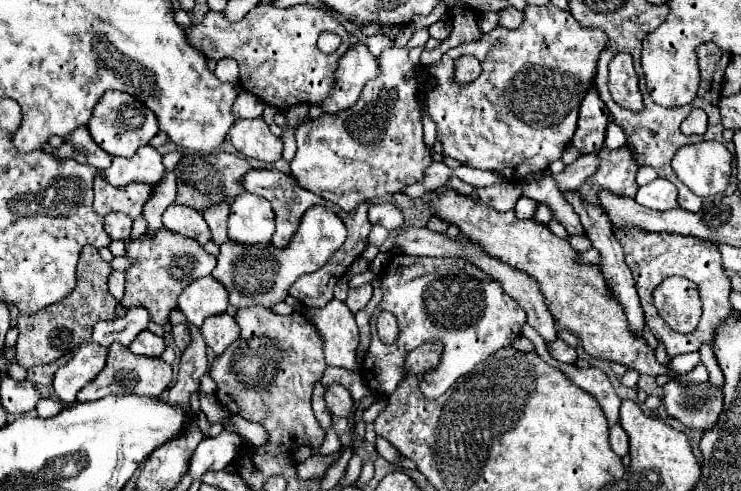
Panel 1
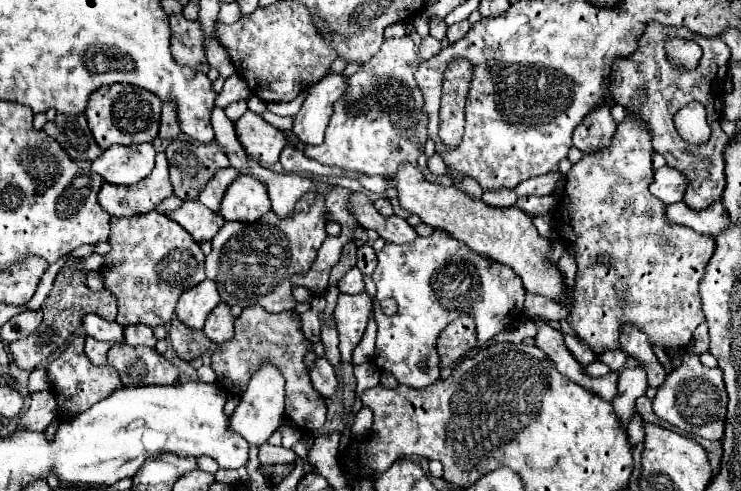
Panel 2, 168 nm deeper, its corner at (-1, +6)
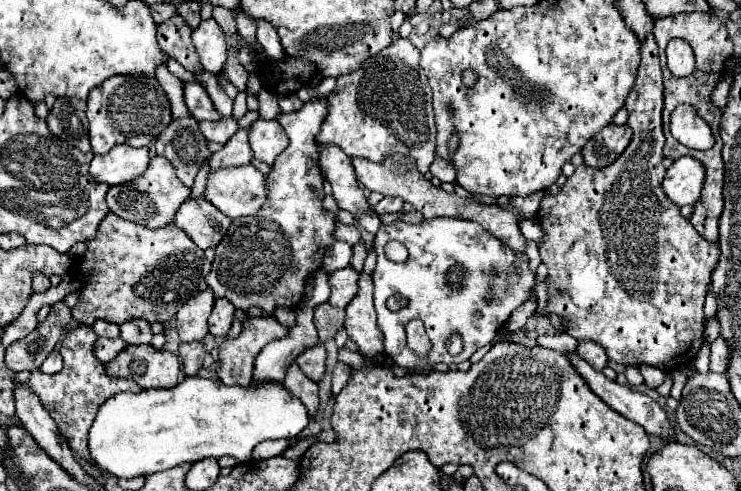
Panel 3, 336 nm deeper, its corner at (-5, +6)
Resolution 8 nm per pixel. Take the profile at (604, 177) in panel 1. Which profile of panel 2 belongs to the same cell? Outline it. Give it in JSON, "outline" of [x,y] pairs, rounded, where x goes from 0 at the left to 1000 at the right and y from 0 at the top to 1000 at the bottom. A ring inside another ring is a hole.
{"outline":[[[845,236],[845,244],[834,253],[823,297],[788,314],[785,326],[769,342],[764,395],[758,399],[761,415],[748,428],[748,460],[777,513],[780,534],[775,623],[767,640],[767,660],[799,705],[804,721],[837,709],[834,668],[845,656],[864,664],[874,680],[880,705],[888,701],[896,713],[928,705],[937,672],[950,656],[942,582],[950,542],[955,542],[964,517],[966,493],[964,485],[947,481],[934,464],[893,448],[896,415],[874,391],[883,354],[877,338],[880,310],[872,257]]]}

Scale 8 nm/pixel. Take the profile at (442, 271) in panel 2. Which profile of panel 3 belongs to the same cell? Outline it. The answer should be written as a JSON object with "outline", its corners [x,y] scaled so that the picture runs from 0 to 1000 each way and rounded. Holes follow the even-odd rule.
{"outline":[[[583,444],[583,448],[572,448],[561,460],[548,456],[543,448],[534,448],[524,460],[518,460],[518,456],[513,460],[505,497],[507,497],[507,517],[510,517],[507,546],[502,554],[502,562],[505,562],[505,619],[507,619],[507,635],[510,635],[510,664],[518,676],[518,709],[521,709],[518,717],[537,745],[556,749],[559,758],[570,758],[570,762],[583,758],[580,745],[588,741],[588,737],[599,737],[599,741],[610,741],[610,737],[615,741],[618,737],[618,729],[607,725],[605,713],[602,713],[602,692],[610,676],[621,676],[621,684],[626,692],[626,713],[621,717],[621,737],[632,733],[645,711],[661,701],[664,688],[669,684],[669,676],[677,672],[677,664],[688,648],[688,640],[713,607],[713,595],[715,595],[718,574],[721,574],[721,554],[713,542],[710,517],[699,517],[696,509],[688,509],[688,501],[683,501],[677,489],[661,481],[645,452],[634,452],[634,448]],[[524,489],[537,489],[548,501],[548,509],[551,509],[548,534],[524,534],[524,525],[518,517],[518,497]],[[691,542],[699,542],[702,558],[688,558],[686,550]],[[532,599],[548,603],[553,611],[553,619],[548,627],[537,631],[537,635],[526,635],[521,627],[521,611],[524,611],[524,603],[532,603]],[[656,599],[664,599],[664,611],[650,615],[648,607],[653,607]],[[556,648],[567,648],[572,656],[575,680],[583,697],[583,709],[572,729],[561,725],[548,701],[545,660]]]}

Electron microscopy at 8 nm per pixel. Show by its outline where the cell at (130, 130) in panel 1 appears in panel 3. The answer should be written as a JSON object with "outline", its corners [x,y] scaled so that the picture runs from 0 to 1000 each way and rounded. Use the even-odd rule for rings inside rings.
{"outline":[[[159,151],[121,183],[119,196],[119,277],[127,314],[143,314],[157,293],[173,293],[181,301],[200,297],[229,253],[229,208],[216,167],[202,155]]]}

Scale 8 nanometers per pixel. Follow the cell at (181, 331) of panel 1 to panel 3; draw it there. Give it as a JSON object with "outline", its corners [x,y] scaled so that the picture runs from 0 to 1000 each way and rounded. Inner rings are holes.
{"outline":[[[251,697],[243,701],[243,737],[246,737],[246,754],[251,766],[265,766],[267,754],[273,749],[273,733],[275,733],[275,701],[273,697]]]}

